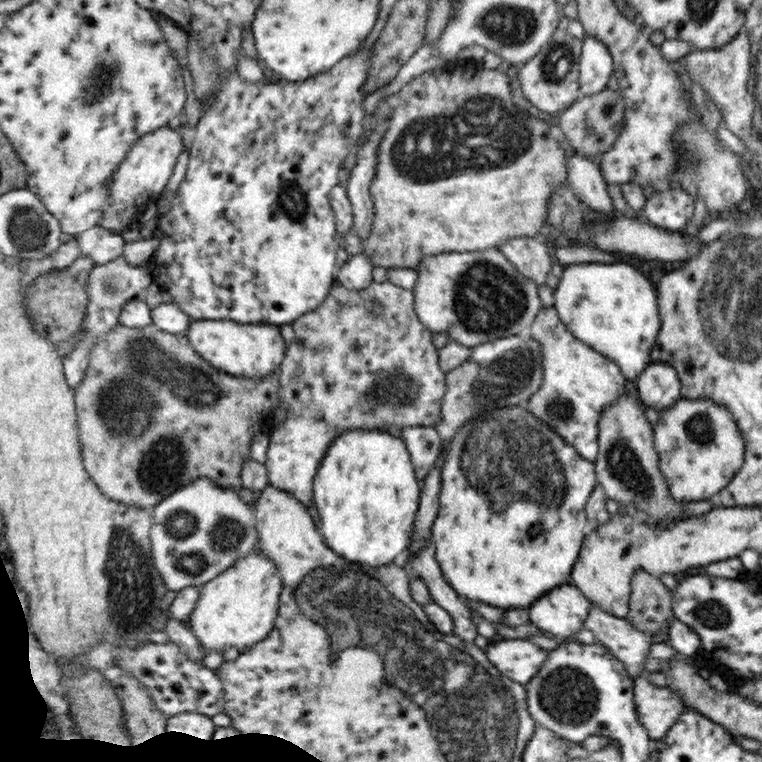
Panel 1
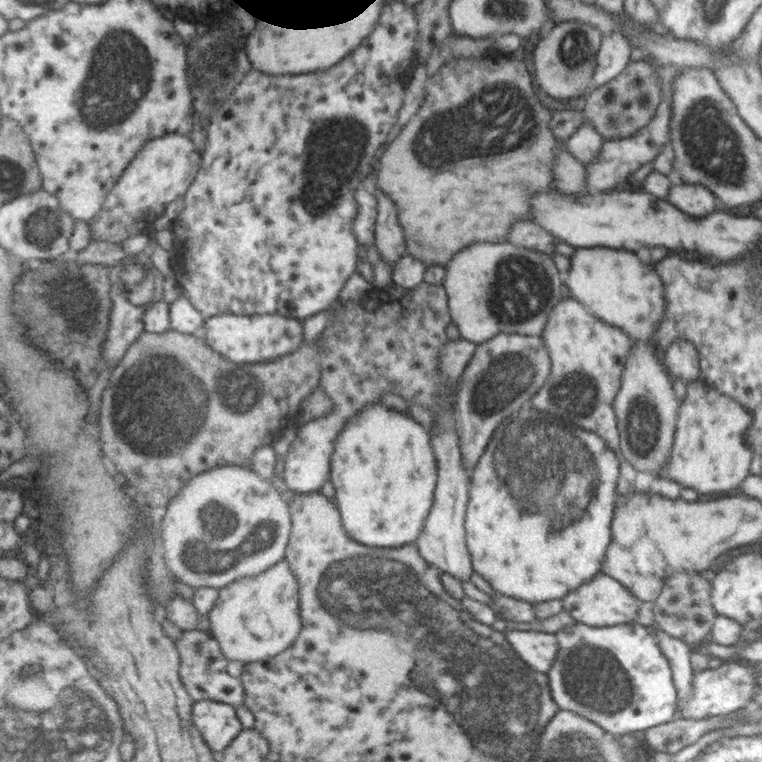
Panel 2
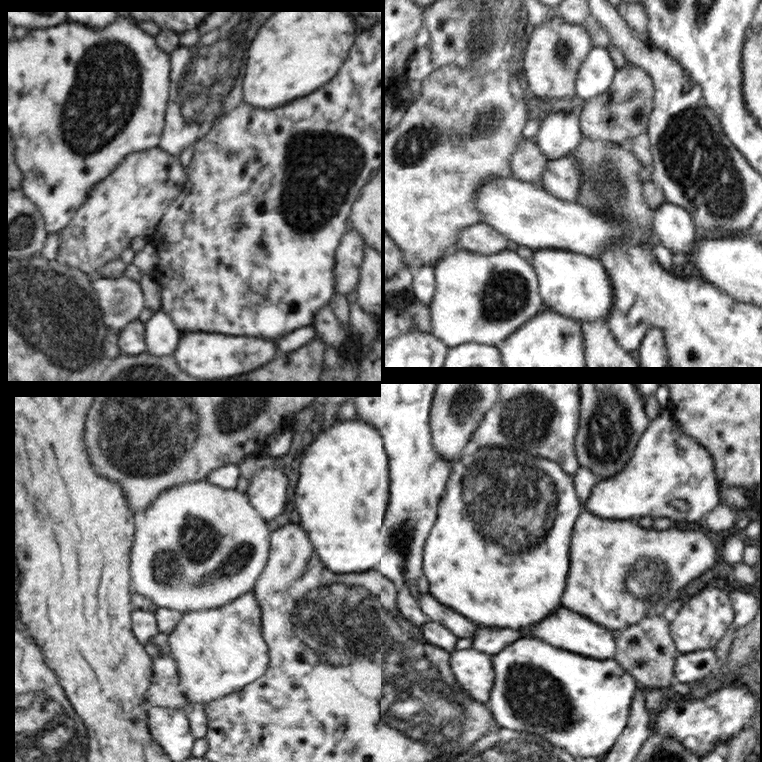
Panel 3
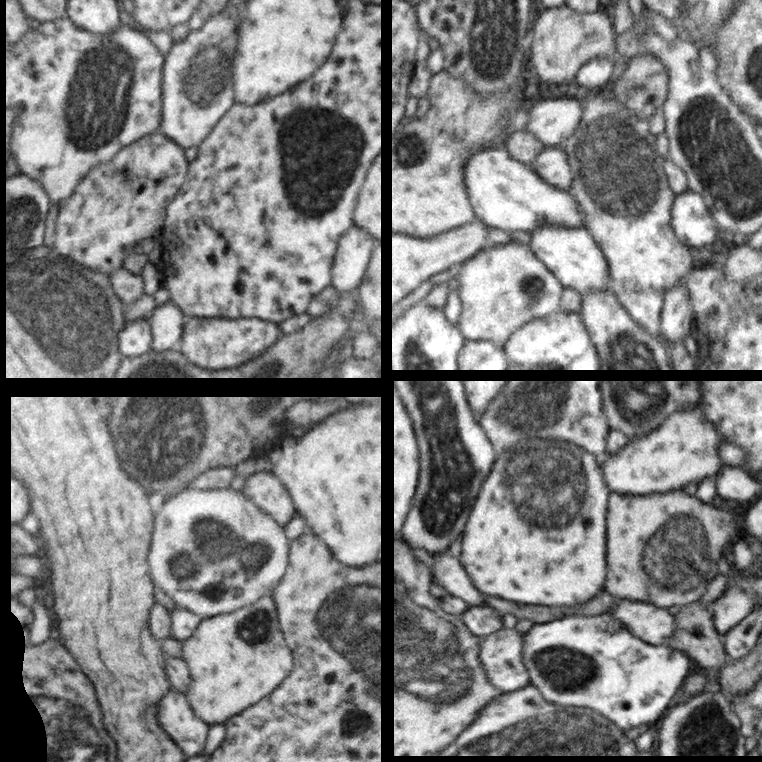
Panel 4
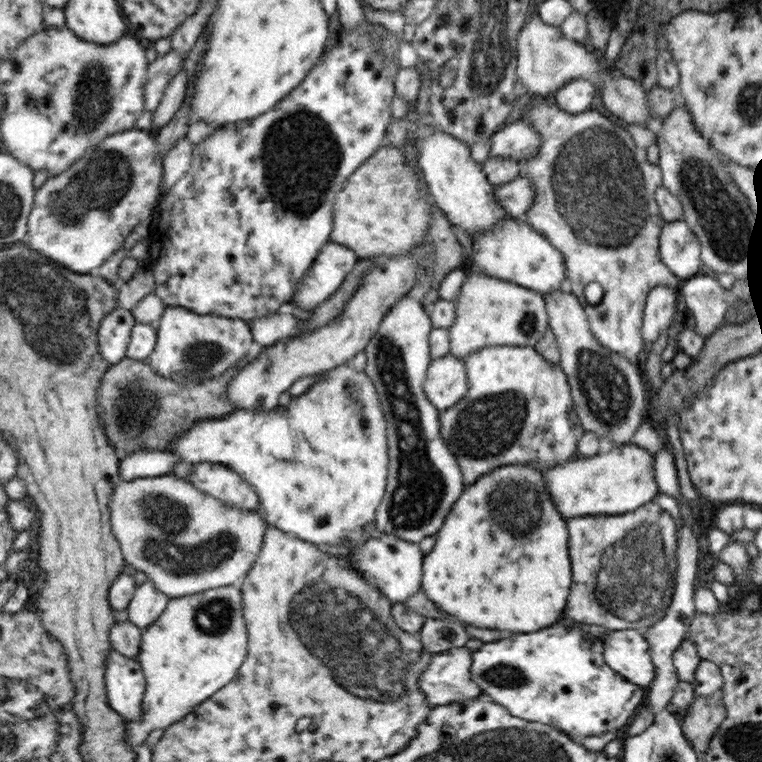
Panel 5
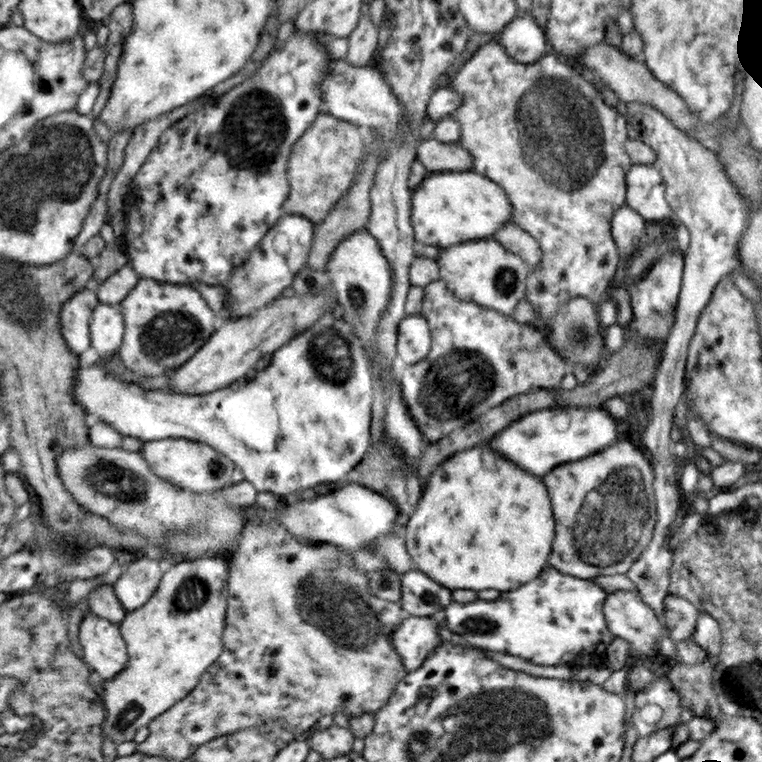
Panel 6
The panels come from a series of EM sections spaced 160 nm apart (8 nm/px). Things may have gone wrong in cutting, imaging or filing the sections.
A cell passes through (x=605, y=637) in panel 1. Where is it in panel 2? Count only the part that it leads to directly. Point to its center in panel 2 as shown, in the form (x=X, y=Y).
(x=678, y=656)

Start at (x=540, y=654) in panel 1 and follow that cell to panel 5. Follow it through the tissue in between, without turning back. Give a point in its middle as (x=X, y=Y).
(x=447, y=679)

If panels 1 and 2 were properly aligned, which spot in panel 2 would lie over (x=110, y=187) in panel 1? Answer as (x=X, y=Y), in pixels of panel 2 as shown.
(x=131, y=186)

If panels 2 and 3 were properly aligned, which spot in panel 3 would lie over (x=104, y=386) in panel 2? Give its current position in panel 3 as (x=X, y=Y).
(x=87, y=401)

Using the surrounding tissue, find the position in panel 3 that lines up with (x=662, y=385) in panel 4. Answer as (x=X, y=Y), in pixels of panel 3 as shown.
(x=631, y=410)

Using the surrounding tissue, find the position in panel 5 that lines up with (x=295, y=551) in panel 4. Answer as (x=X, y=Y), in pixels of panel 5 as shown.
(x=262, y=536)

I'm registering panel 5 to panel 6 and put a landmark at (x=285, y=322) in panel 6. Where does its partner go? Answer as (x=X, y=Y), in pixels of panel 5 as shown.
(x=315, y=355)

